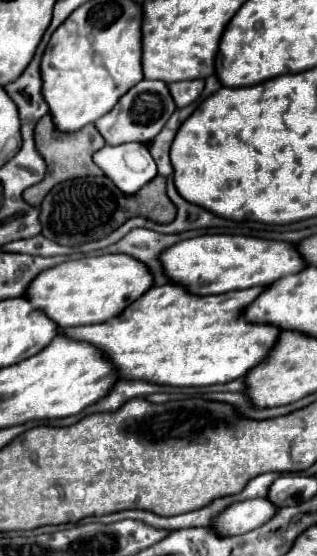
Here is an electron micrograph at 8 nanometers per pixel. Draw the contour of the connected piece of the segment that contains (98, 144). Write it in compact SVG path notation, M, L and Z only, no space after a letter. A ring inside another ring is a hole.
M49 115L41 117L37 121L37 127L35 127L35 147L37 151L41 153L41 157L45 159L47 163L47 175L41 183L29 187L25 193L23 193L23 199L29 203L29 205L35 205L39 207L43 197L61 181L65 179L75 179L75 177L85 177L85 175L103 175L103 171L93 163L93 153L97 153L101 147L105 145L103 137L99 135L99 131L95 129L95 125L85 125L83 129L75 131L75 133L57 133L53 121Z

